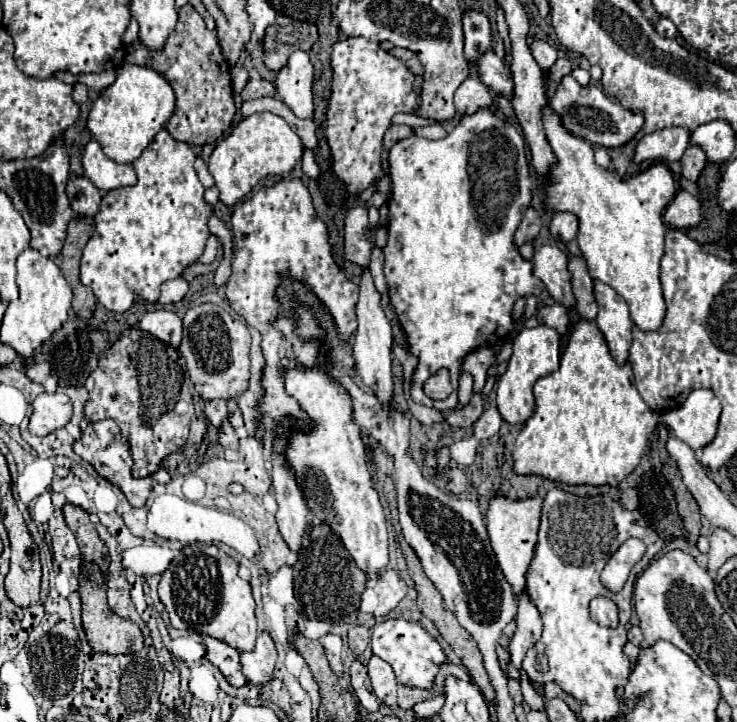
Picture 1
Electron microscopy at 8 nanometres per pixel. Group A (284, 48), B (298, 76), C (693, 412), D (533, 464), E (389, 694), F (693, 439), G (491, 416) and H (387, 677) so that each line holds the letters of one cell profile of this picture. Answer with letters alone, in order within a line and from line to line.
A
B
C F
D
E H
G

